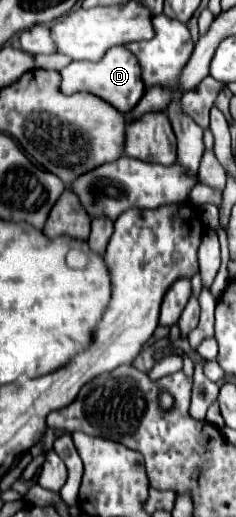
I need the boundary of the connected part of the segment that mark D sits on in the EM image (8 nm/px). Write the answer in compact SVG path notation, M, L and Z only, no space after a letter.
M112 47L104 61L92 63L92 61L72 61L68 67L64 67L60 71L62 75L62 91L66 95L78 93L78 91L90 91L98 97L102 97L104 101L108 101L110 105L114 105L116 109L120 109L120 113L130 113L136 107L136 101L140 101L140 97L144 95L144 83L140 77L140 63L136 61L136 57L132 57L132 53L128 53L126 47Z

